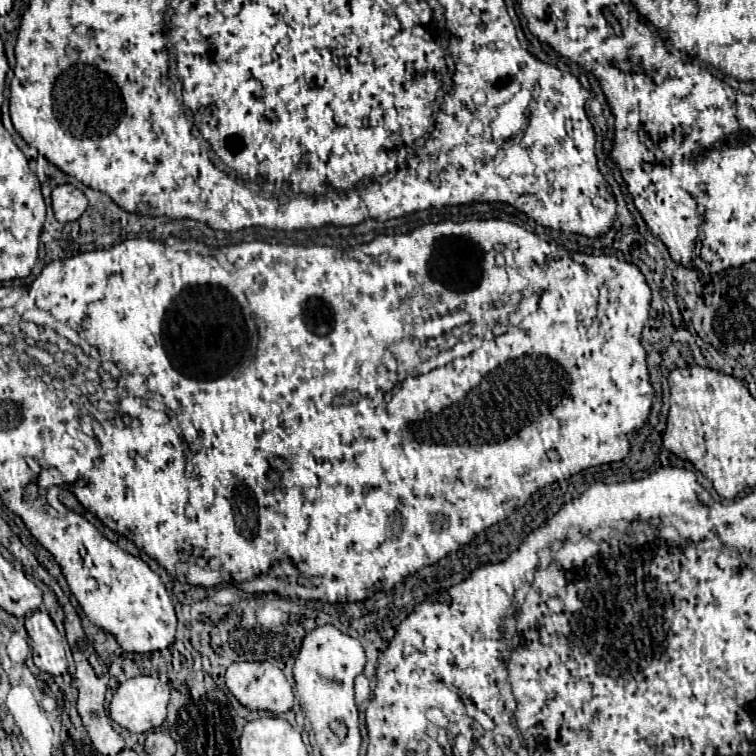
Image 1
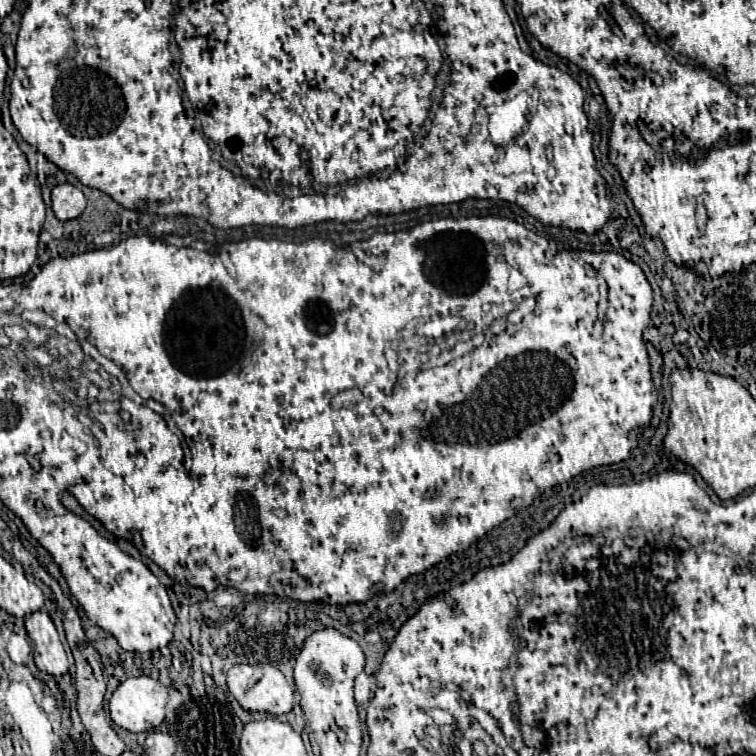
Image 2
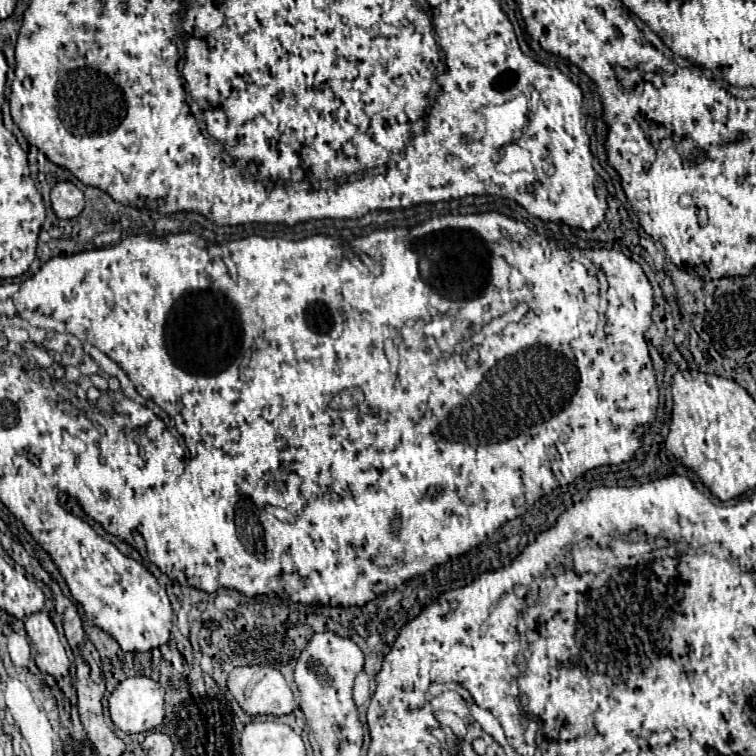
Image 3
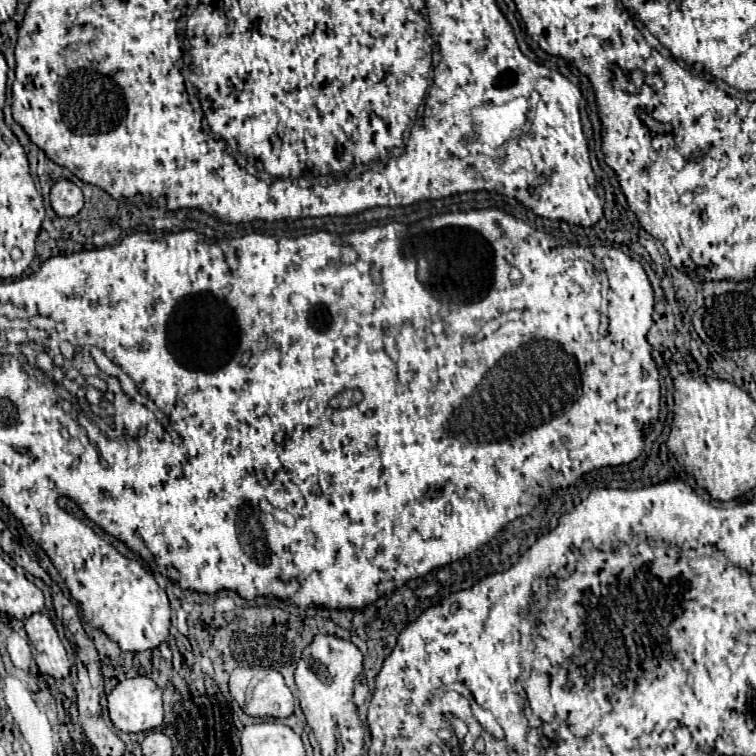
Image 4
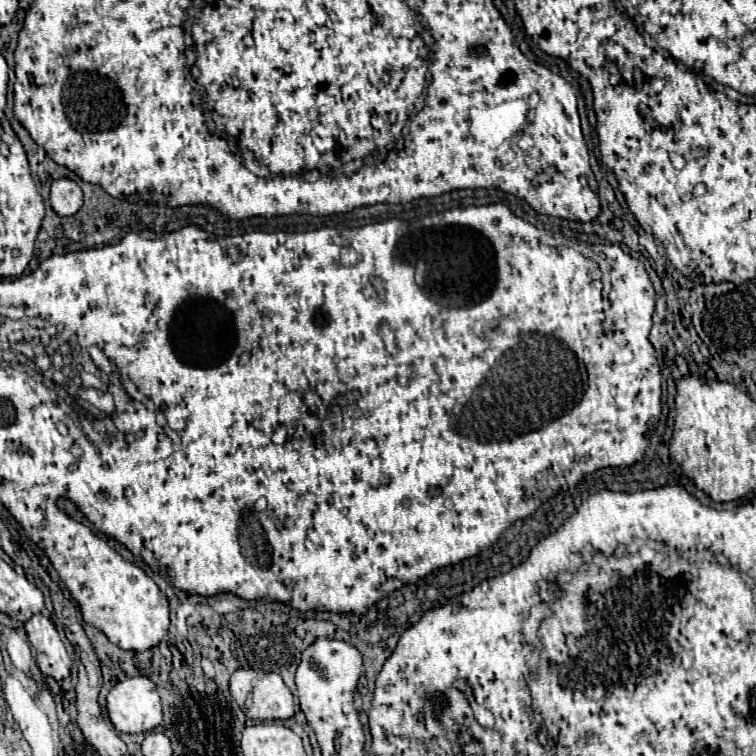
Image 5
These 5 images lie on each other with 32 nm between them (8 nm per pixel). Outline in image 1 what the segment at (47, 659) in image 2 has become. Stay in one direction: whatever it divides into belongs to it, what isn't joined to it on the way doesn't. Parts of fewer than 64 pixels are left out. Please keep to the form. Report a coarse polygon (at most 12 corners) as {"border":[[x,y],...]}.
{"border":[[32,612],[25,629],[34,664],[52,676],[68,670],[62,636],[48,612]]}

